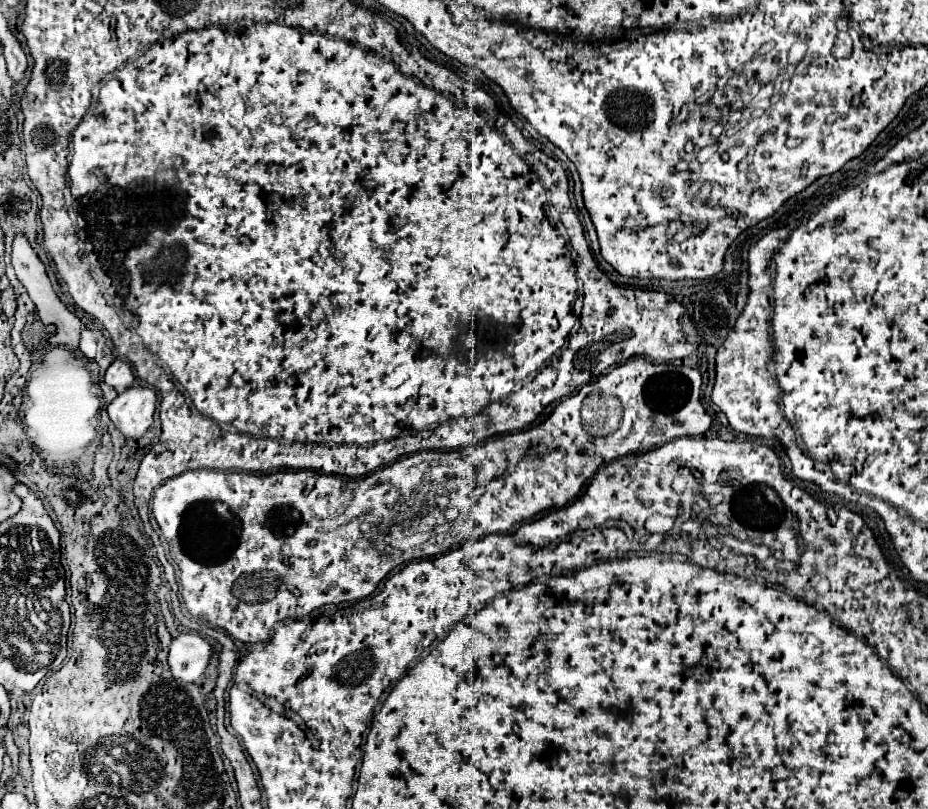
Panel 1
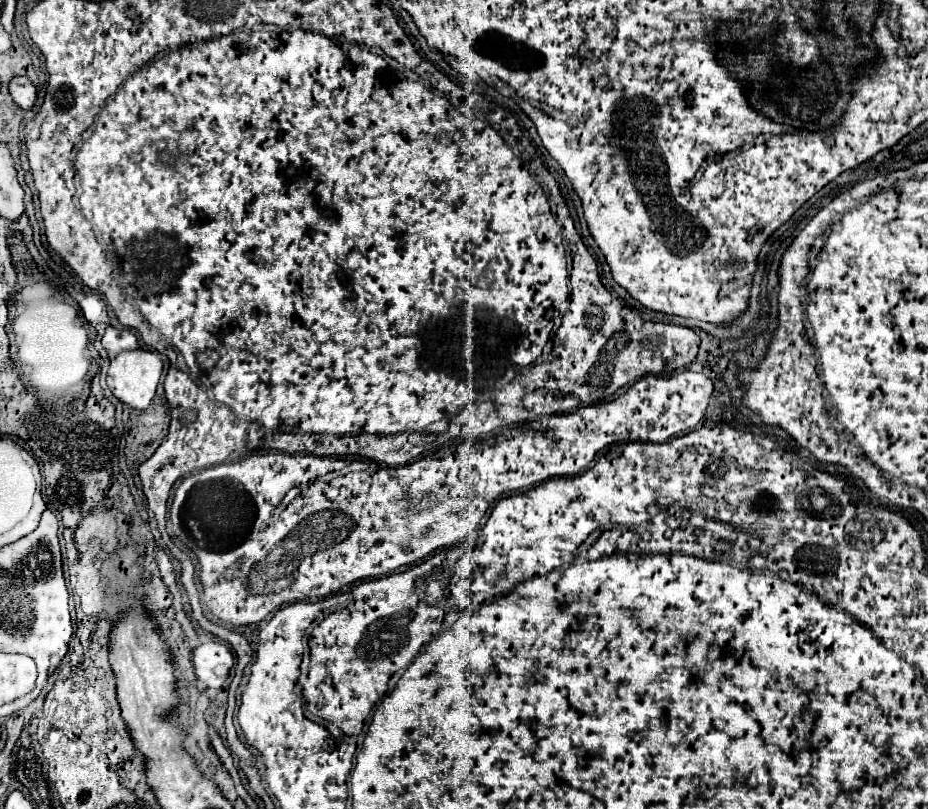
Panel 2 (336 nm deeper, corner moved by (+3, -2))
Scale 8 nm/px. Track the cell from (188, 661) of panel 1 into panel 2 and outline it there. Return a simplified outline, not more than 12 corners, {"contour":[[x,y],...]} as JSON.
{"contour":[[225,643],[195,647],[197,679],[221,689],[233,667]]}

